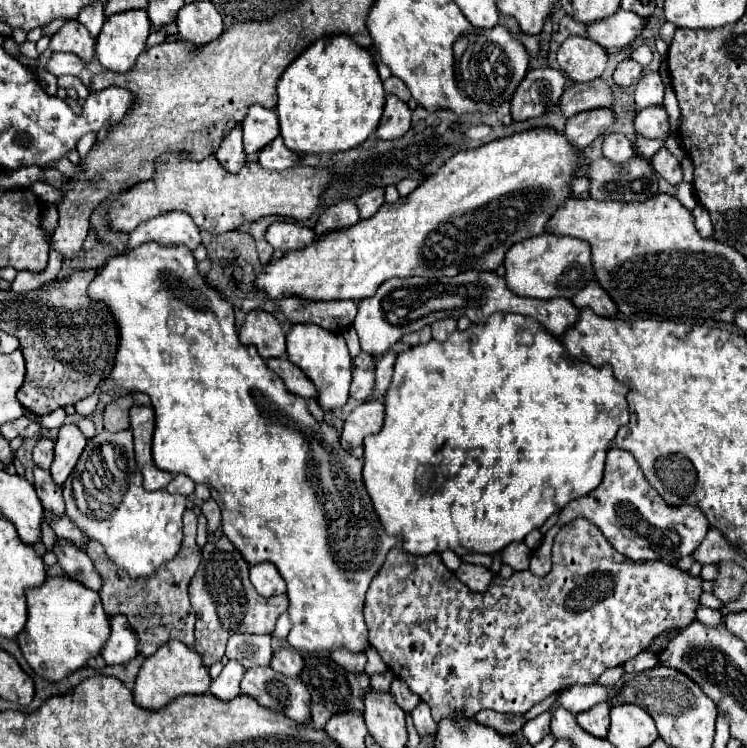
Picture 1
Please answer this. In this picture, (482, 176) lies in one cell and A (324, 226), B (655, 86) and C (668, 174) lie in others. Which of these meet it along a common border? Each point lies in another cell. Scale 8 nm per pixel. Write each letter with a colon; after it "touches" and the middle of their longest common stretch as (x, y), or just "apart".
A: touches (339, 229)
B: apart
C: apart

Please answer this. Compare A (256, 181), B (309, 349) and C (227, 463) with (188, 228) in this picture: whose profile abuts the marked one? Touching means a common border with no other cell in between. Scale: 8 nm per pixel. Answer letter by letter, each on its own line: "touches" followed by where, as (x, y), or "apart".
A: touches (168, 211)
B: apart
C: touches (162, 244)

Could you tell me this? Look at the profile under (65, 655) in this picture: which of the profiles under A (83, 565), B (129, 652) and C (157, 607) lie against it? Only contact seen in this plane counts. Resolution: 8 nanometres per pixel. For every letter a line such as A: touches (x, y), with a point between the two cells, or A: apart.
A: touches (81, 583)
B: touches (107, 636)
C: touches (102, 604)

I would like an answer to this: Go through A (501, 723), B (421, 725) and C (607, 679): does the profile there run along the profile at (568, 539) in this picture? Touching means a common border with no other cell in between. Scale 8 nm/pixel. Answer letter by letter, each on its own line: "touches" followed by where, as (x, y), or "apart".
A: touches (498, 711)
B: touches (430, 710)
C: touches (605, 670)

